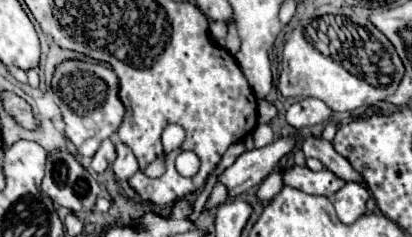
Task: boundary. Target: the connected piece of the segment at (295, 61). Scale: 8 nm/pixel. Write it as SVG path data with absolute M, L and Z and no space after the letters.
M296 26L292 30L290 38L286 40L286 46L282 52L282 72L280 72L278 90L282 92L284 98L310 96L310 98L318 98L318 100L326 102L326 106L334 112L352 112L352 110L368 104L368 94L370 94L370 104L376 104L376 102L384 100L386 96L394 94L396 82L390 86L374 88L366 80L354 78L344 66L338 66L338 62L334 62L332 58L324 58L312 46L312 42L308 42L308 38L304 36L304 28Z

